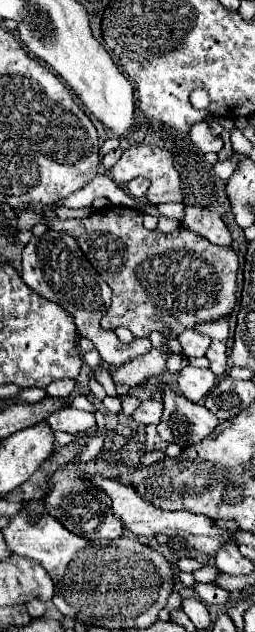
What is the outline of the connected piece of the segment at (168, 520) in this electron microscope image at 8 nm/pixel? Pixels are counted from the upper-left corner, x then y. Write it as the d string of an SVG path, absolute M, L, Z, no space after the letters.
M101 475L89 477L89 479L93 483L99 483L99 487L103 487L103 491L107 491L107 495L111 495L115 515L123 521L125 529L129 529L135 535L141 535L147 539L153 539L153 535L157 535L157 533L163 533L167 537L181 537L189 545L189 549L195 549L205 555L215 555L215 547L219 547L219 543L223 543L223 539L227 539L227 535L223 535L223 531L215 531L215 527L211 527L213 521L207 519L205 515L191 515L189 511L155 509L151 503L145 503L131 485L123 485L113 479L105 479Z

